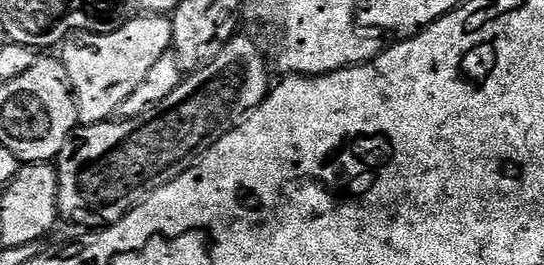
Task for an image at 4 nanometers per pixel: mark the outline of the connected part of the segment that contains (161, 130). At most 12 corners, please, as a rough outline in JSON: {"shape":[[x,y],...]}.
{"shape":[[234,35],[163,102],[78,127],[57,210],[121,220],[269,95]]}

